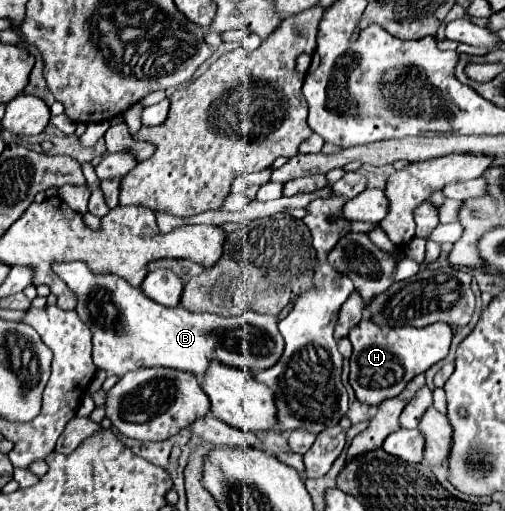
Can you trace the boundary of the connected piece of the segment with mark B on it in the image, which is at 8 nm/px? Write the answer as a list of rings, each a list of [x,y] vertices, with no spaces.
[[[84,261],[54,265],[54,271],[78,297],[76,313],[92,331],[96,367],[118,377],[140,367],[174,367],[200,377],[208,367],[208,359],[218,359],[256,375],[272,367],[282,355],[284,339],[276,327],[276,315],[246,311],[236,317],[220,317],[214,313],[190,313],[184,307],[164,307],[118,275],[90,271]]]

